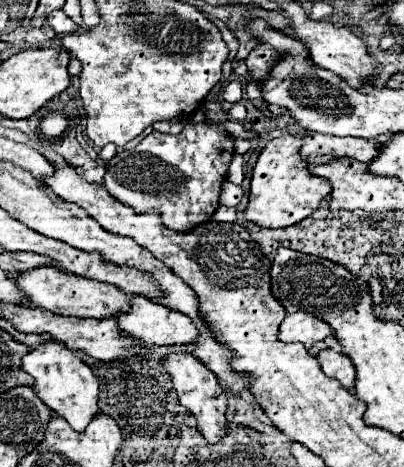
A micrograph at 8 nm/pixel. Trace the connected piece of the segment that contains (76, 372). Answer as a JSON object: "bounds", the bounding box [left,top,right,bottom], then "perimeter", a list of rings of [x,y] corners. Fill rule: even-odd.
{"bounds":[22,339,98,431],"perimeter":[[[50,339],[22,357],[22,369],[34,377],[34,391],[56,415],[64,417],[76,431],[88,427],[92,417],[98,413],[98,379],[78,353],[70,351],[60,341]]]}

